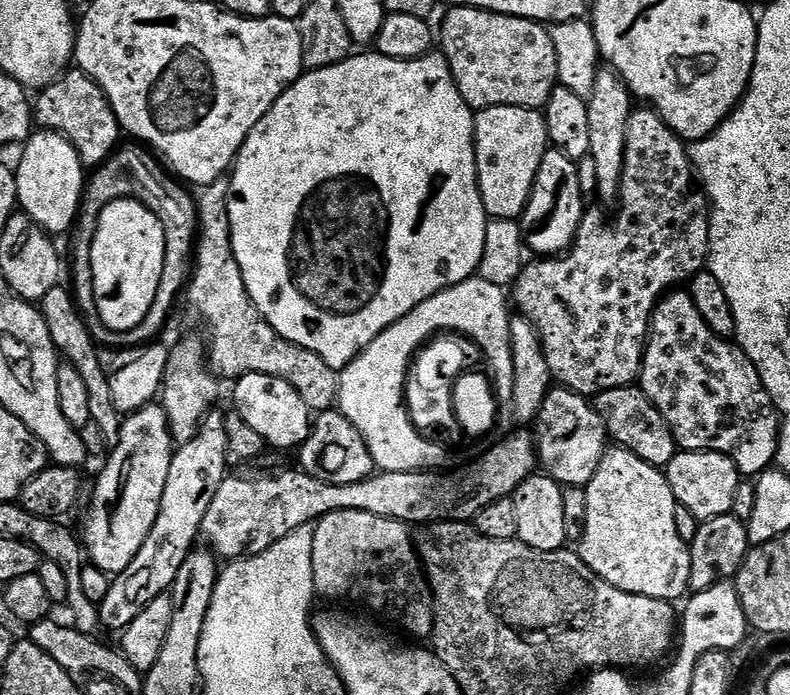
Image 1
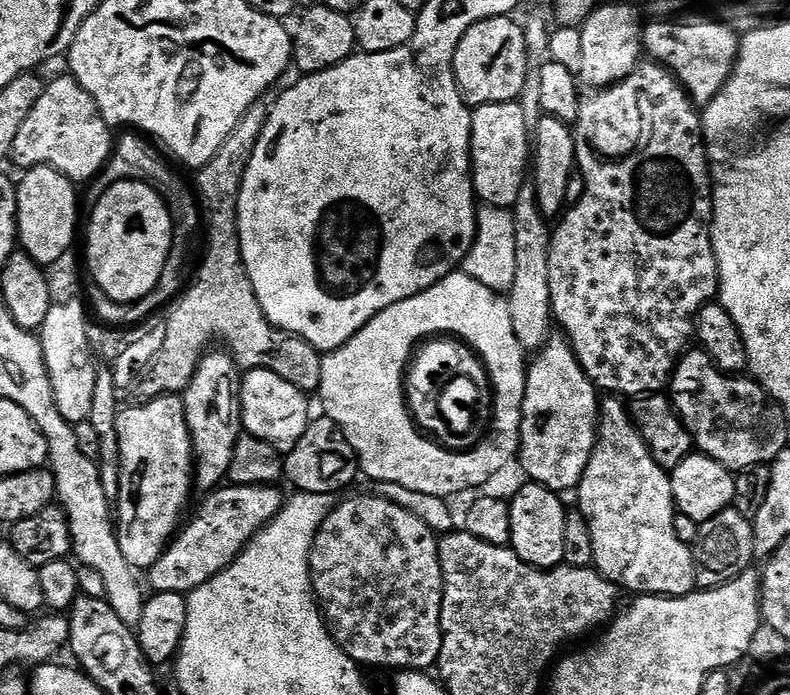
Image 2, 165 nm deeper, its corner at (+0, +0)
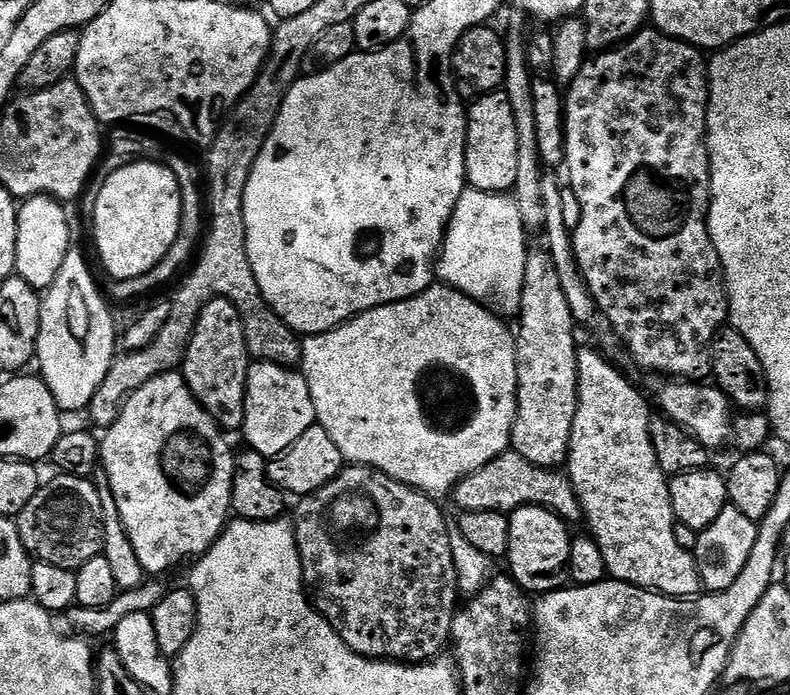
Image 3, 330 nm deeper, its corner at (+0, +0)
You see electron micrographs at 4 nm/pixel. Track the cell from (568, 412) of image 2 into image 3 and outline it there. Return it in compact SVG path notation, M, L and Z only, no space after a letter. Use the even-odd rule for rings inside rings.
M529 247L519 320L520 329L517 327L514 332L518 386L510 448L522 454L526 462L534 462L534 466L560 470L568 462L574 414L578 410L578 343L575 336L578 325L547 247Z

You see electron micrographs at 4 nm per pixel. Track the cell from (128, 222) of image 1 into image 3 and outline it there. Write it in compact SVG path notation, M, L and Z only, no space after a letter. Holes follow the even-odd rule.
M136 160L103 177L104 185L96 196L96 209L92 212L92 236L96 239L96 252L113 281L133 280L155 270L164 261L165 254L181 239L184 203L176 173L166 165L154 160Z

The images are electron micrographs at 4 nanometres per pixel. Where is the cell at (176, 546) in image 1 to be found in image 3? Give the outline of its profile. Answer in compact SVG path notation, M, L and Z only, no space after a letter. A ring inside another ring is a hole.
M213 296L210 302L204 304L204 308L196 319L196 325L184 355L182 375L197 402L225 430L243 429L249 363L244 323L234 302L230 302L225 296Z

